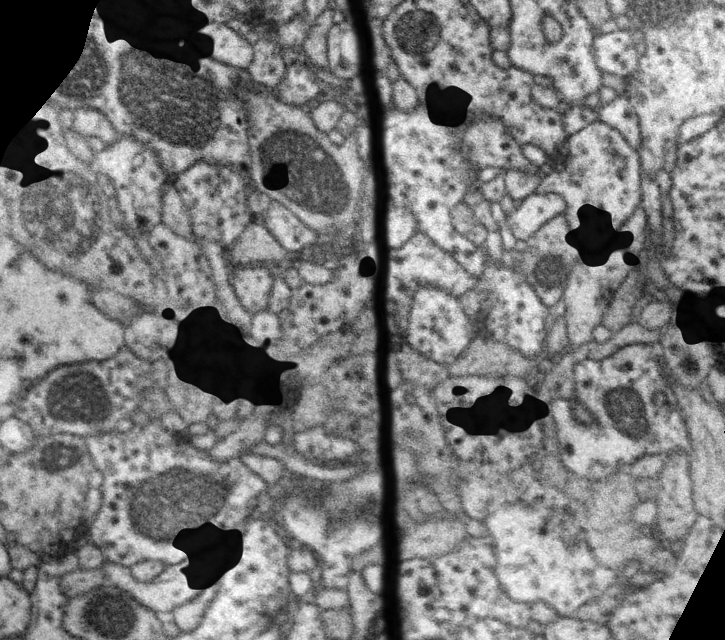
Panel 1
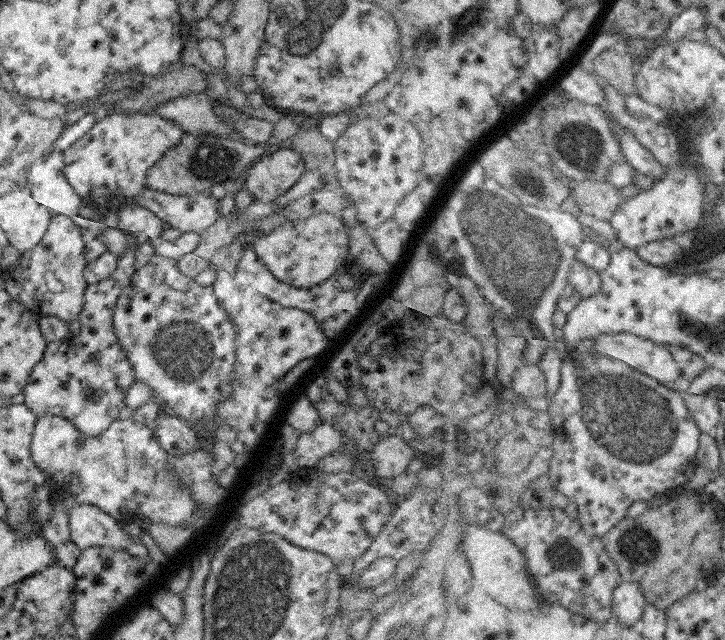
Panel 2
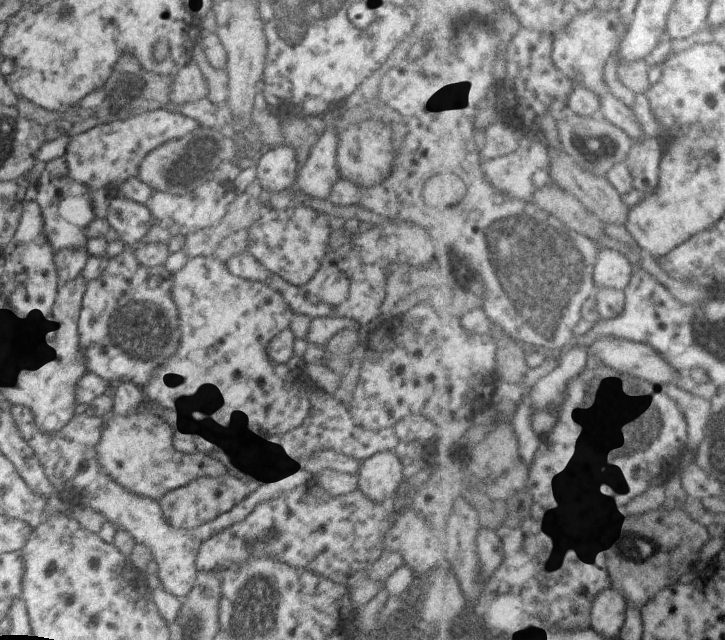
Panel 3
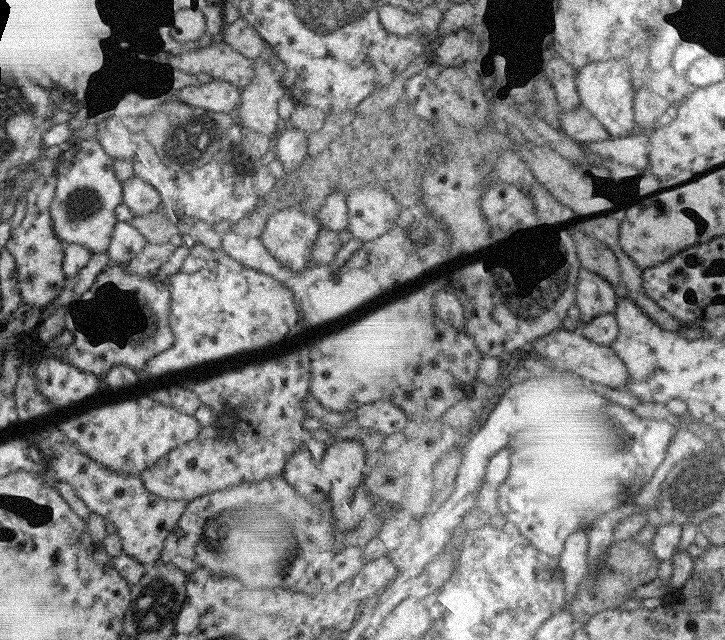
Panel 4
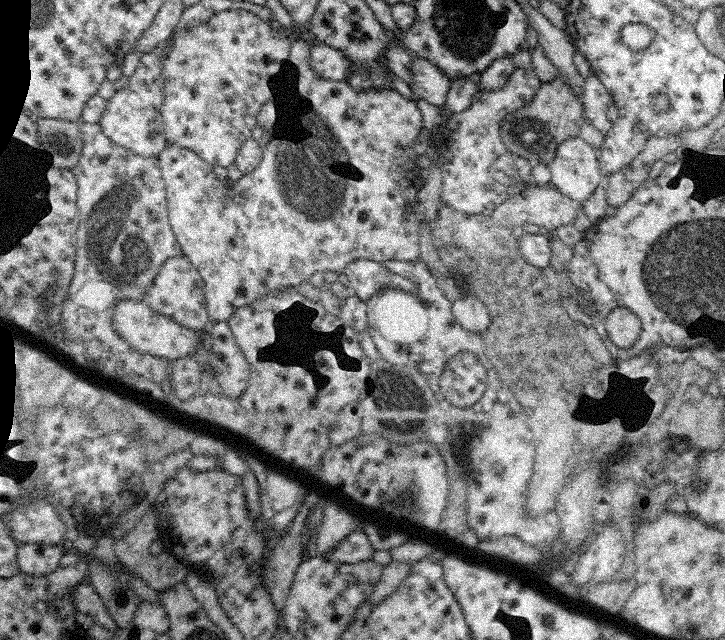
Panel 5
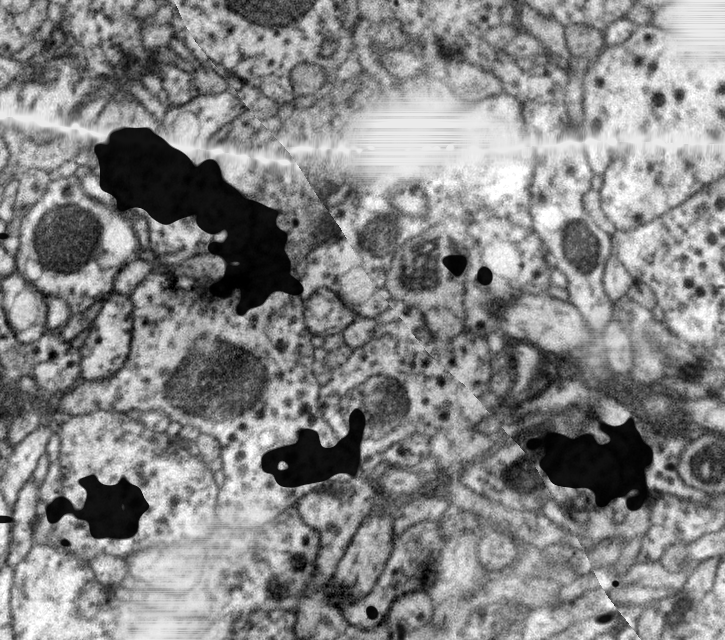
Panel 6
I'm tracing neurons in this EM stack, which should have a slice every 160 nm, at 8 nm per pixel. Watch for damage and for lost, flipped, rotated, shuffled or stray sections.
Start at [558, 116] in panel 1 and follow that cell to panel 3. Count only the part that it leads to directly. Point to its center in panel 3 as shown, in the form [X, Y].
[42, 375]

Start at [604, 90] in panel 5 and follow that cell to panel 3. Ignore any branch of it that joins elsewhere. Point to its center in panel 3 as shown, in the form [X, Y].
[189, 85]

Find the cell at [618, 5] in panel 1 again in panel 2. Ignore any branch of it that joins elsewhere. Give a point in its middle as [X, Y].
[8, 342]

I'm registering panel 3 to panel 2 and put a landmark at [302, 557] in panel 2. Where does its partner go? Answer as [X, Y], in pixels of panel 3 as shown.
[305, 566]

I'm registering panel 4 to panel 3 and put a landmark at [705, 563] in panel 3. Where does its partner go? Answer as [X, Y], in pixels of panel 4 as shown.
[665, 590]

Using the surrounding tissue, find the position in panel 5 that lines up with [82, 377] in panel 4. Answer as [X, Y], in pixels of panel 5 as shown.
[310, 33]

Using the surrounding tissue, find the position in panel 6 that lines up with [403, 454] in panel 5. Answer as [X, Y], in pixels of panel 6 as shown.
[478, 258]

